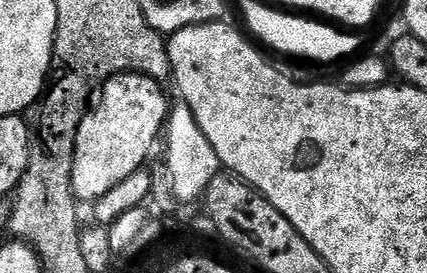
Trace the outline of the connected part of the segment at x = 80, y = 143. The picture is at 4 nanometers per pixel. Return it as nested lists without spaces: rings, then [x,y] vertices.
[[[125,72],[101,84],[97,105],[86,111],[75,138],[73,192],[78,201],[97,201],[144,165],[141,163],[148,158],[153,143],[158,143],[169,118],[171,104],[165,101],[161,88],[158,81],[137,72]]]

